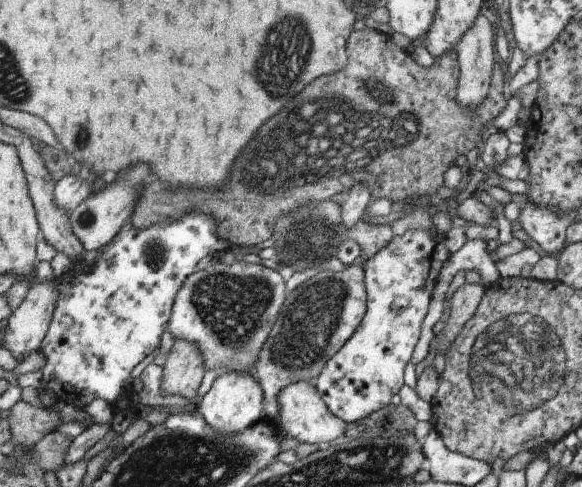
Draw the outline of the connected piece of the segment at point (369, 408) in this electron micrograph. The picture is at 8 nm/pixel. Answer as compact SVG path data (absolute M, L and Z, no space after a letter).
M407 230L401 236L393 236L385 248L373 254L369 260L361 262L365 272L365 290L369 290L369 314L365 314L365 322L361 322L361 330L349 338L349 346L339 350L337 356L325 366L325 372L315 380L315 386L323 394L325 402L345 424L359 422L369 414L377 412L379 406L389 404L391 396L403 384L403 366L409 362L413 346L419 340L419 326L423 318L427 318L427 310L431 304L433 288L441 268L445 266L449 252L443 246L445 236L427 232L427 230Z

